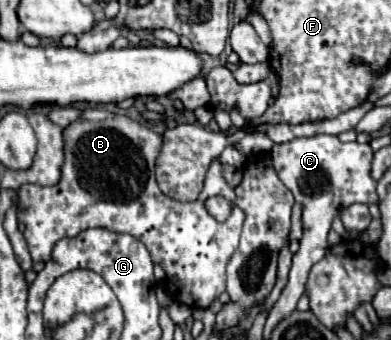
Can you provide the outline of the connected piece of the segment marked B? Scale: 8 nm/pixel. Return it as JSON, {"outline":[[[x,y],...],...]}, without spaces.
{"outline":[[[84,109],[78,121],[70,123],[64,129],[64,163],[62,177],[54,186],[40,186],[26,183],[20,187],[20,207],[18,221],[26,225],[24,239],[28,241],[28,249],[34,261],[46,263],[50,259],[50,251],[62,237],[76,237],[80,231],[90,227],[104,227],[116,233],[130,233],[140,239],[152,255],[154,263],[160,263],[166,271],[168,291],[176,303],[184,303],[192,309],[208,307],[224,289],[226,289],[226,265],[232,253],[238,247],[240,231],[244,223],[244,211],[240,207],[232,209],[232,215],[226,223],[218,223],[212,215],[208,215],[204,201],[210,195],[222,195],[228,201],[234,201],[234,191],[226,185],[222,177],[222,165],[214,159],[208,169],[204,189],[200,197],[192,203],[180,203],[166,197],[154,179],[154,161],[160,149],[160,135],[144,127],[140,121],[130,119],[128,115],[118,115],[104,109]]]}

